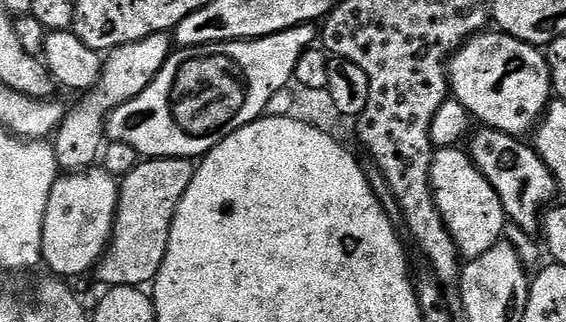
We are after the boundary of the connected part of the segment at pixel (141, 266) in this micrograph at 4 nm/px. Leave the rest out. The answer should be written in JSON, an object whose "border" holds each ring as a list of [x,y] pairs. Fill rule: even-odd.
{"border":[[[149,158],[141,160],[134,172],[122,179],[112,241],[94,270],[94,274],[105,282],[105,287],[144,288],[155,279],[166,256],[176,209],[195,174],[196,166],[191,158]]]}

